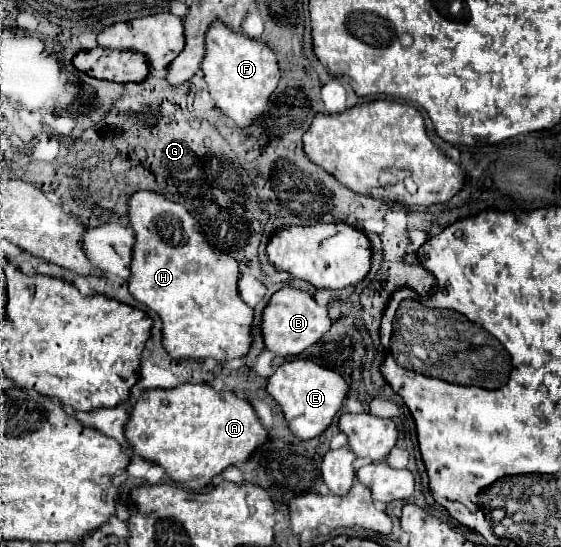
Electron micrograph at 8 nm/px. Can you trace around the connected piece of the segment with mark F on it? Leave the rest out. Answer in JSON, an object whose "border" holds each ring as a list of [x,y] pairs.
{"border":[[[222,20],[212,22],[206,32],[206,54],[200,66],[216,106],[240,128],[250,126],[254,118],[266,110],[266,102],[278,86],[280,78],[276,54],[272,48],[262,40],[242,34],[240,30],[232,30]]]}

